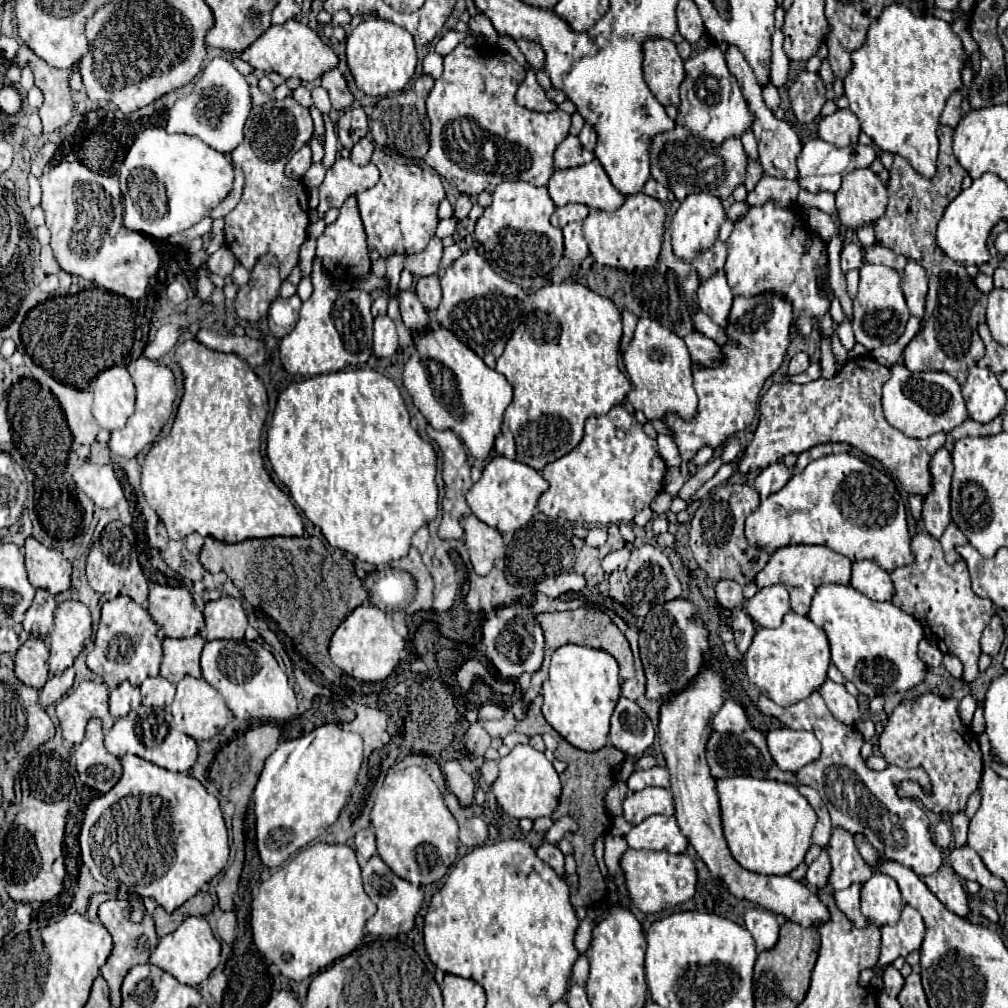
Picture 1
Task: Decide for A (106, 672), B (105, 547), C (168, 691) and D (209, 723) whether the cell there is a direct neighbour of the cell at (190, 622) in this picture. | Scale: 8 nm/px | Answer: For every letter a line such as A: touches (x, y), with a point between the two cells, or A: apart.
A: touches (154, 621)
B: touches (147, 594)
C: apart
D: apart

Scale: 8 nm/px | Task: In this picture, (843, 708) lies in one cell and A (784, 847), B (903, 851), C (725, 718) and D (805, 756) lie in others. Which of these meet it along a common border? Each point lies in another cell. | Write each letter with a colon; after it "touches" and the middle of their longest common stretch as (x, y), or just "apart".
A: apart
B: touches (831, 713)
C: apart
D: apart

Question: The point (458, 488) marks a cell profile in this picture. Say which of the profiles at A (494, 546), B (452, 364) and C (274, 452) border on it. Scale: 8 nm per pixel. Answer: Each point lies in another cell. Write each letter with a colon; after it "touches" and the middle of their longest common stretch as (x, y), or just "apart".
A: touches (461, 525)
B: touches (455, 434)
C: touches (435, 447)

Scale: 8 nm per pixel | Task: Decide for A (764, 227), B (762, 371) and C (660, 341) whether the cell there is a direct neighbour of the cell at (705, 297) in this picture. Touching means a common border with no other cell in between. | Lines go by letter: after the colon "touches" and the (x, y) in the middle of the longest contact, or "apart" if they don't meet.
A: touches (728, 283)
B: touches (728, 312)
C: apart

